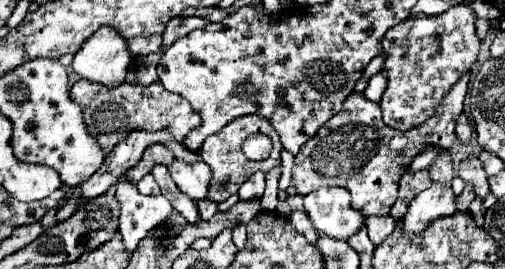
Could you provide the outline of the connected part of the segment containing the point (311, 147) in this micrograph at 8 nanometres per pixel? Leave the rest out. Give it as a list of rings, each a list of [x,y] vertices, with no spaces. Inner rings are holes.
[[[469,73],[455,83],[455,87],[445,95],[437,113],[427,123],[413,127],[407,133],[387,127],[382,121],[380,105],[365,99],[362,92],[353,92],[343,102],[342,110],[303,145],[303,151],[299,151],[299,155],[295,157],[291,185],[301,195],[307,195],[309,191],[323,185],[339,185],[351,191],[353,207],[365,217],[389,215],[389,207],[397,199],[397,181],[403,165],[409,165],[411,159],[429,143],[449,149],[457,141],[453,133],[457,119],[463,113],[467,83]]]

